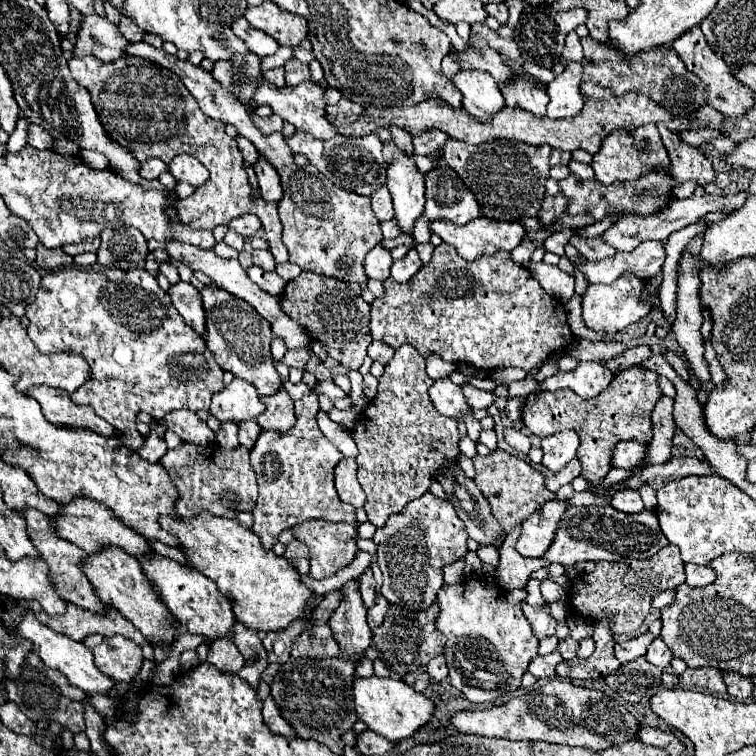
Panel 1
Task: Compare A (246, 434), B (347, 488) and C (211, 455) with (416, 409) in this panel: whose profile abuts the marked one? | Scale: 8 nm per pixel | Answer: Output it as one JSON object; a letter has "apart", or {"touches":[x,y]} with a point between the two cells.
{"A":"apart","B":{"touches":[360,483]},"C":"apart"}

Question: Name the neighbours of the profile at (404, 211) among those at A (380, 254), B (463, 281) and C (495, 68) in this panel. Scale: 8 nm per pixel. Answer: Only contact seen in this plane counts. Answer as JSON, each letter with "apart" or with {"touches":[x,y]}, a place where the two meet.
{"A":"apart","B":"apart","C":"apart"}

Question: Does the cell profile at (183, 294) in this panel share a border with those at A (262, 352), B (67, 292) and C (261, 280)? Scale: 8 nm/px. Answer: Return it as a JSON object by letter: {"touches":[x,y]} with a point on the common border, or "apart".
{"A":{"touches":[205,313]},"B":{"touches":[181,317]},"C":"apart"}

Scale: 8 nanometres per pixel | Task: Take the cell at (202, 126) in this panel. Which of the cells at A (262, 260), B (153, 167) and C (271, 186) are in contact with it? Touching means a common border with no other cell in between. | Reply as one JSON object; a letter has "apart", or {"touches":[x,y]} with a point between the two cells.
{"A":{"touches":[272,255]},"B":{"touches":[154,157]},"C":{"touches":[267,201]}}

